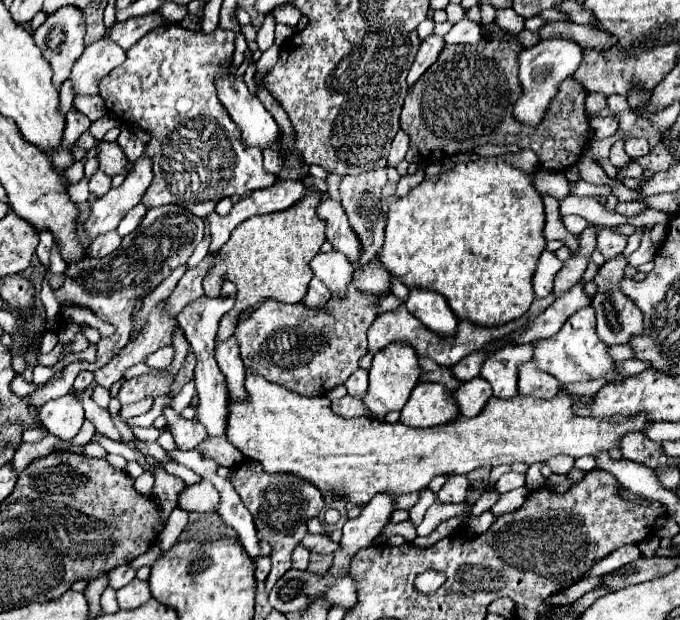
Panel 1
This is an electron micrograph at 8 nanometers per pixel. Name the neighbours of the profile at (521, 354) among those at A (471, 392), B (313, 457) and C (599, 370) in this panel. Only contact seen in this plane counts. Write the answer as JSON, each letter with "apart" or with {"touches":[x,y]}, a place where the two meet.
{"A":{"touches":[487,382]},"B":{"touches":[504,398]},"C":{"touches":[532,351]}}

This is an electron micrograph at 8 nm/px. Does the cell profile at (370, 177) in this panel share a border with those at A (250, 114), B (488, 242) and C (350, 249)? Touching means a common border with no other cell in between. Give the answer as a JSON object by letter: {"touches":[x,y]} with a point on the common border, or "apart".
{"A":"apart","B":{"touches":[384,235]},"C":{"touches":[352,230]}}

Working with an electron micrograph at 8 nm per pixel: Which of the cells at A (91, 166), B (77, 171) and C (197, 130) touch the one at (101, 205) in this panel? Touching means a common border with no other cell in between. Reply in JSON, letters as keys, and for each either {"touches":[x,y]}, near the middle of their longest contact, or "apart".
{"A":"apart","B":"apart","C":{"touches":[152,174]}}

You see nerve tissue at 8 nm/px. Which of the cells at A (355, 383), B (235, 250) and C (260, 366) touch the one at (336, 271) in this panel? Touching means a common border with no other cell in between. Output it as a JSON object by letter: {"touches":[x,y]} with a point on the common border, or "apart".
{"A":"apart","B":{"touches":[310,266]},"C":{"touches":[343,293]}}

